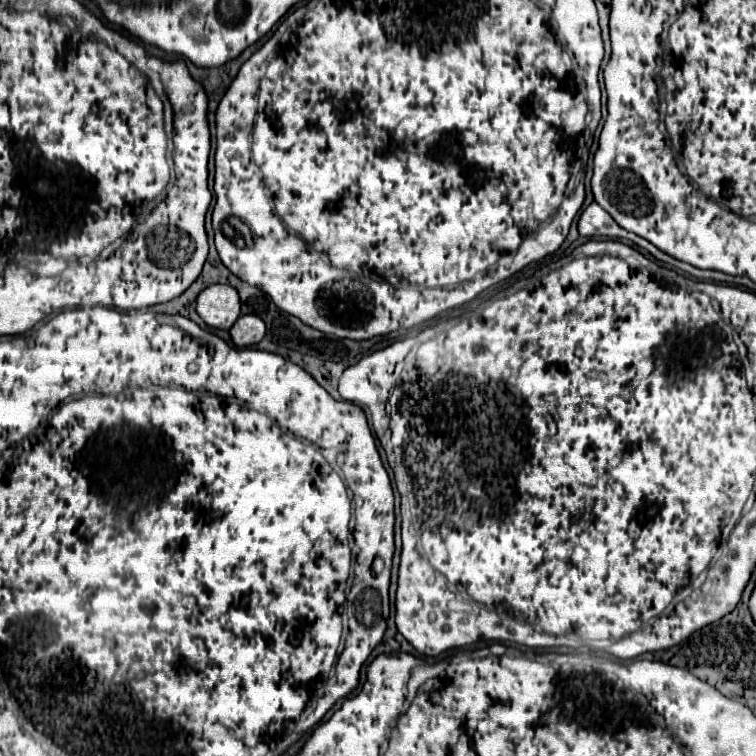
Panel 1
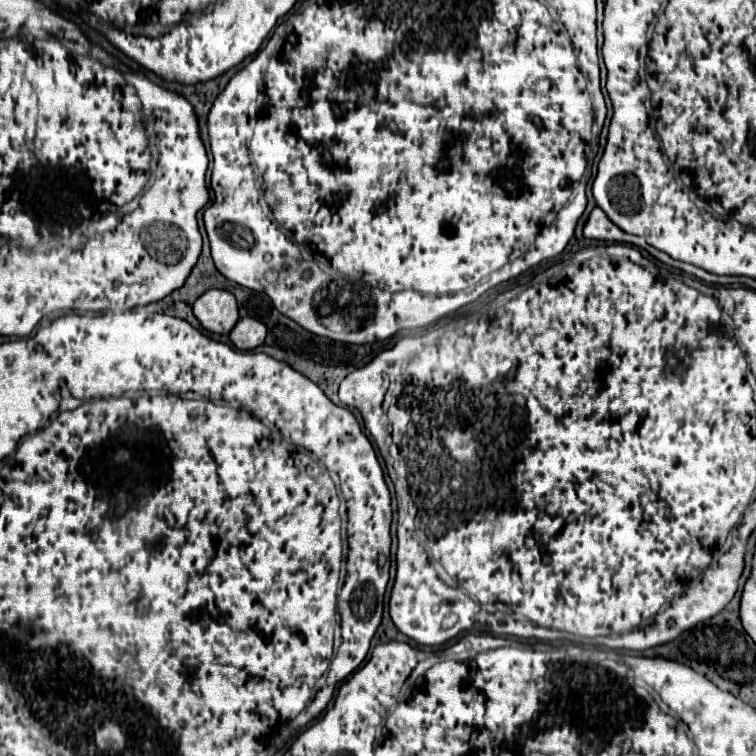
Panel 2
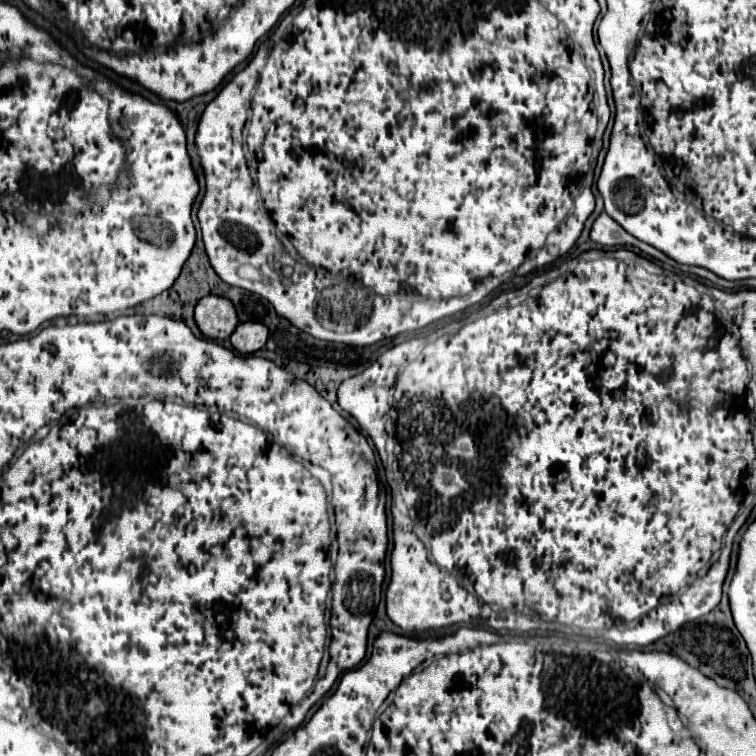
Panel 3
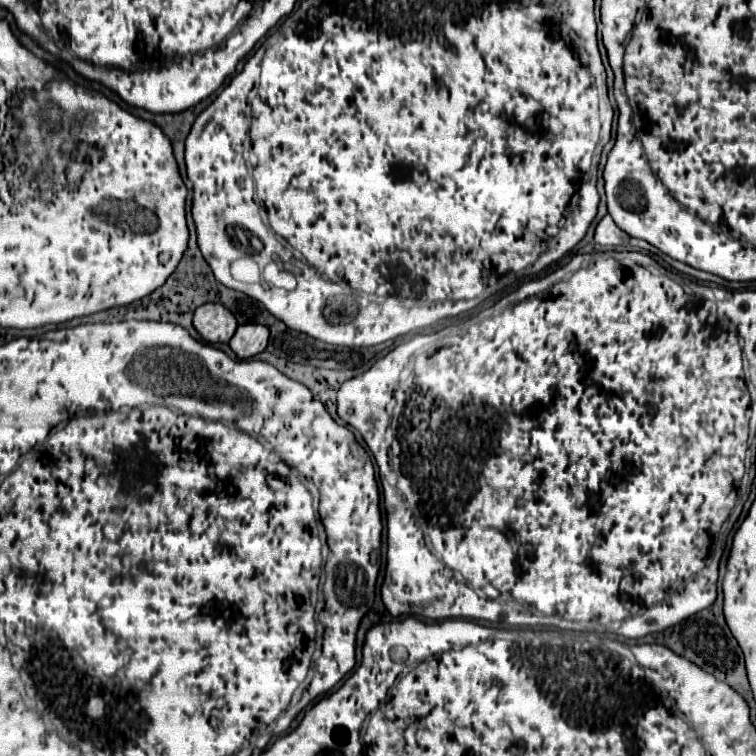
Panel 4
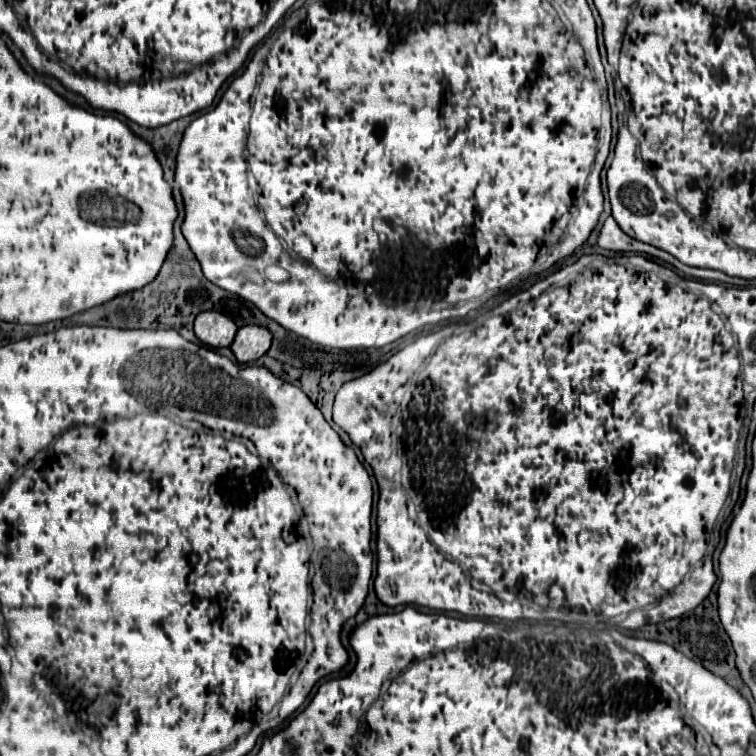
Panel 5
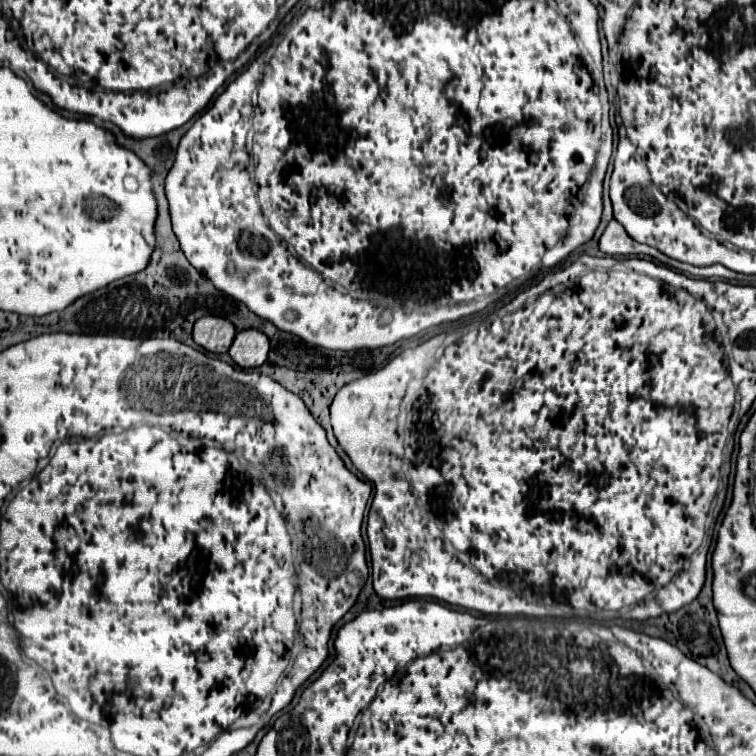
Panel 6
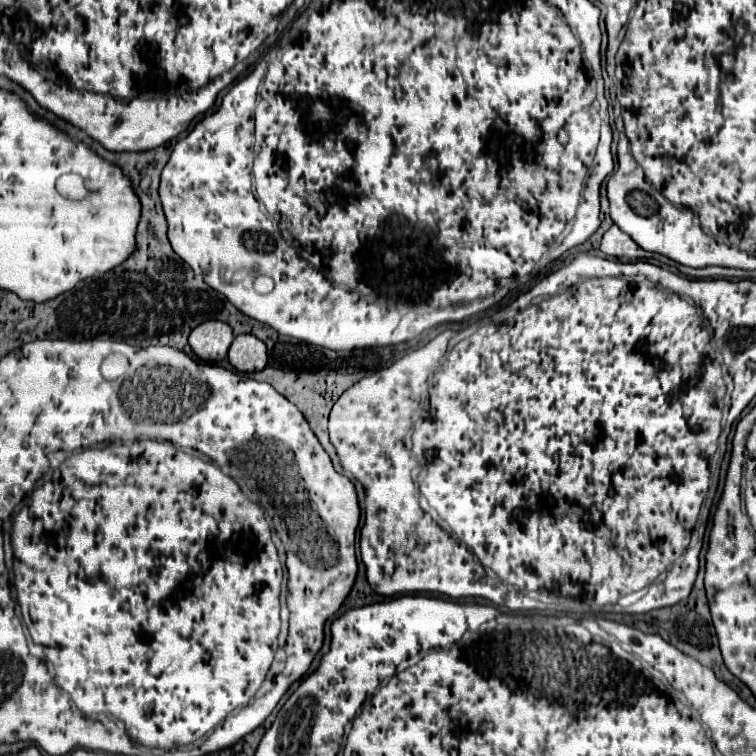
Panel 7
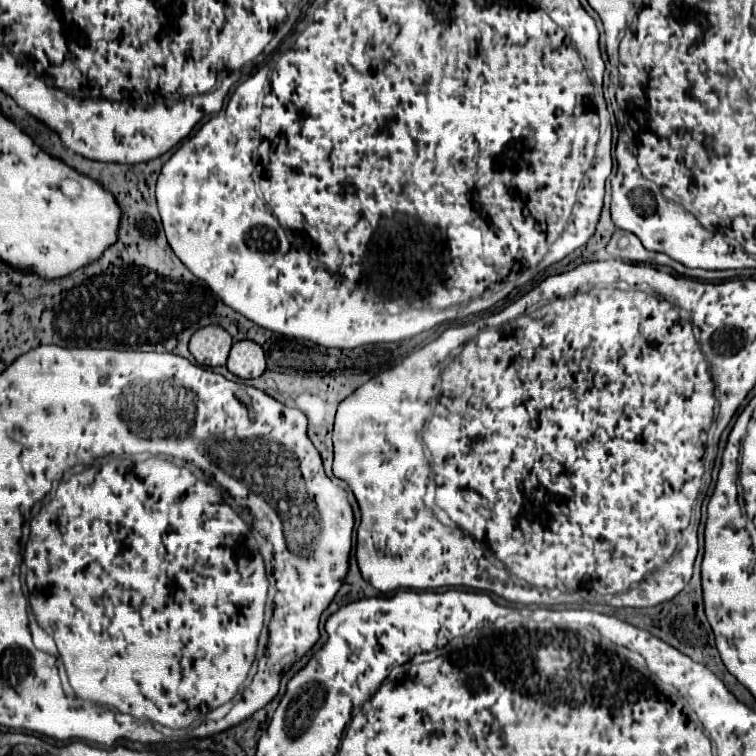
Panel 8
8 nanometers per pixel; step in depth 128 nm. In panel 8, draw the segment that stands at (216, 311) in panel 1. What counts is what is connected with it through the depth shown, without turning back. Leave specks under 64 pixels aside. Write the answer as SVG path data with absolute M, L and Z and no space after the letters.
M206 326L190 338L190 352L200 366L224 366L232 348L232 336L220 326Z

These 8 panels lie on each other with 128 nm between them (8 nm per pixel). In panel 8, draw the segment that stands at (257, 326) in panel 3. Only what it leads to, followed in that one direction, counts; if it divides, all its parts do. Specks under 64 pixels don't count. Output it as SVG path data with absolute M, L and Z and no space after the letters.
M240 340L234 342L230 356L228 356L228 370L232 374L236 374L238 378L258 378L262 376L264 368L266 368L266 360L264 360L264 352L262 348L252 342L252 340Z

